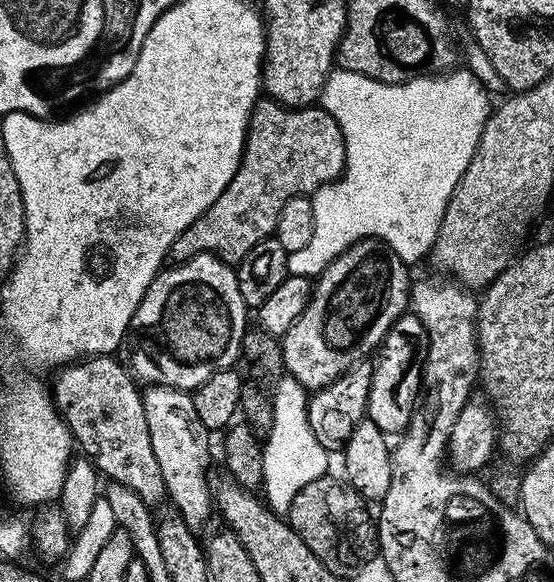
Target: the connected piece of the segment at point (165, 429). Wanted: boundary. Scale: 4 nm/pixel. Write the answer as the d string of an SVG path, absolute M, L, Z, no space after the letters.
M149 384L142 393L146 407L146 427L150 427L150 443L154 443L154 456L162 467L162 479L167 500L193 527L204 525L214 513L214 489L208 485L208 437L210 431L194 411L192 393Z

